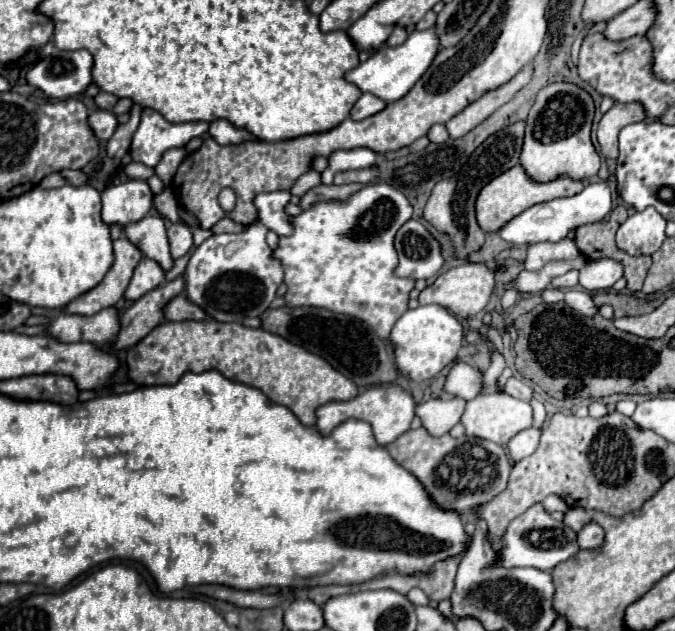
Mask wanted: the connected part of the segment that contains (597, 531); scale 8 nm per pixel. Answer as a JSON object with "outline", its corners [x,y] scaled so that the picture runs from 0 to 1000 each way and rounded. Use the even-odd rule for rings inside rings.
{"outline":[[[871,827],[859,843],[856,843],[856,862],[859,868],[886,868],[895,859],[895,840],[883,827]]]}

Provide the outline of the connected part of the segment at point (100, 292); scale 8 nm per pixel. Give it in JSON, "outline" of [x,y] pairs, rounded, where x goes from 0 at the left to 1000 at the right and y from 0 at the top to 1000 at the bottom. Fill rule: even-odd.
{"outline":[[[178,377],[169,384],[169,418],[154,437],[154,444],[121,469],[110,472],[95,485],[95,494],[116,501],[136,501],[154,488],[169,485],[187,463],[196,431],[210,409],[210,399],[190,380]]]}

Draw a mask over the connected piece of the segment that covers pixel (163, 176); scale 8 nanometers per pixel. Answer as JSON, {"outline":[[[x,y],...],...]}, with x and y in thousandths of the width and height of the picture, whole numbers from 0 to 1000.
{"outline":[[[273,235],[246,238],[246,241],[240,244],[240,254],[234,257],[234,263],[231,263],[228,269],[231,269],[231,279],[234,279],[246,295],[252,292],[252,285],[255,285],[255,279],[258,279],[261,266],[264,266],[264,260],[270,257],[273,247],[276,247],[276,238],[273,238]]]}

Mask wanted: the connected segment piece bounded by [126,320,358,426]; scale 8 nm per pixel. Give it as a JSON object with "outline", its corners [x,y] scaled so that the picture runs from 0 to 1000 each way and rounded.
{"outline":[[[276,507],[240,510],[187,561],[190,602],[204,612],[261,609],[273,590],[323,586],[335,599],[385,615],[409,640],[427,643],[450,675],[465,675],[468,647],[483,637],[521,634],[530,615],[495,586],[480,567],[421,539],[388,520],[367,520],[353,510]]]}

